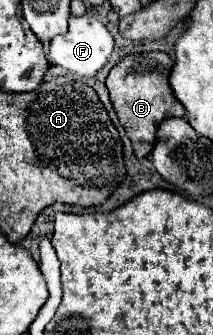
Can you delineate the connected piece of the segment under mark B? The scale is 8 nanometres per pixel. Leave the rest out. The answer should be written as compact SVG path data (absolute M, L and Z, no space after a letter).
M142 52L122 58L108 74L106 88L110 92L110 100L114 104L114 110L126 128L136 158L146 158L154 144L156 144L156 130L162 120L184 116L184 106L176 100L172 88L170 88L170 72L172 72L172 58L166 52Z

